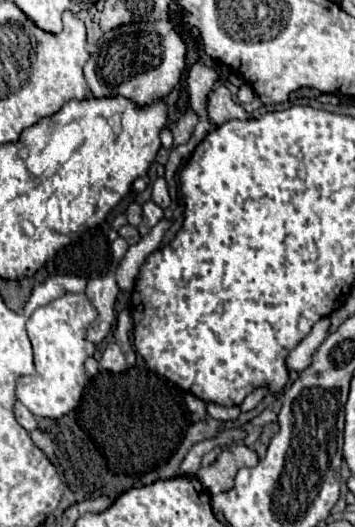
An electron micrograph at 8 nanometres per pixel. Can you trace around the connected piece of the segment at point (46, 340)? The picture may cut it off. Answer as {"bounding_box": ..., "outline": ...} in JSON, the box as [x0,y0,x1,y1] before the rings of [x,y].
{"bounding_box":[16,293,98,419],"outline":[[[64,293],[62,297],[50,301],[44,307],[38,307],[28,323],[26,331],[34,347],[34,375],[22,375],[16,383],[16,397],[24,403],[34,415],[58,419],[70,413],[84,391],[86,373],[84,363],[94,355],[96,345],[86,339],[88,327],[98,317],[94,305],[86,293]]]}

